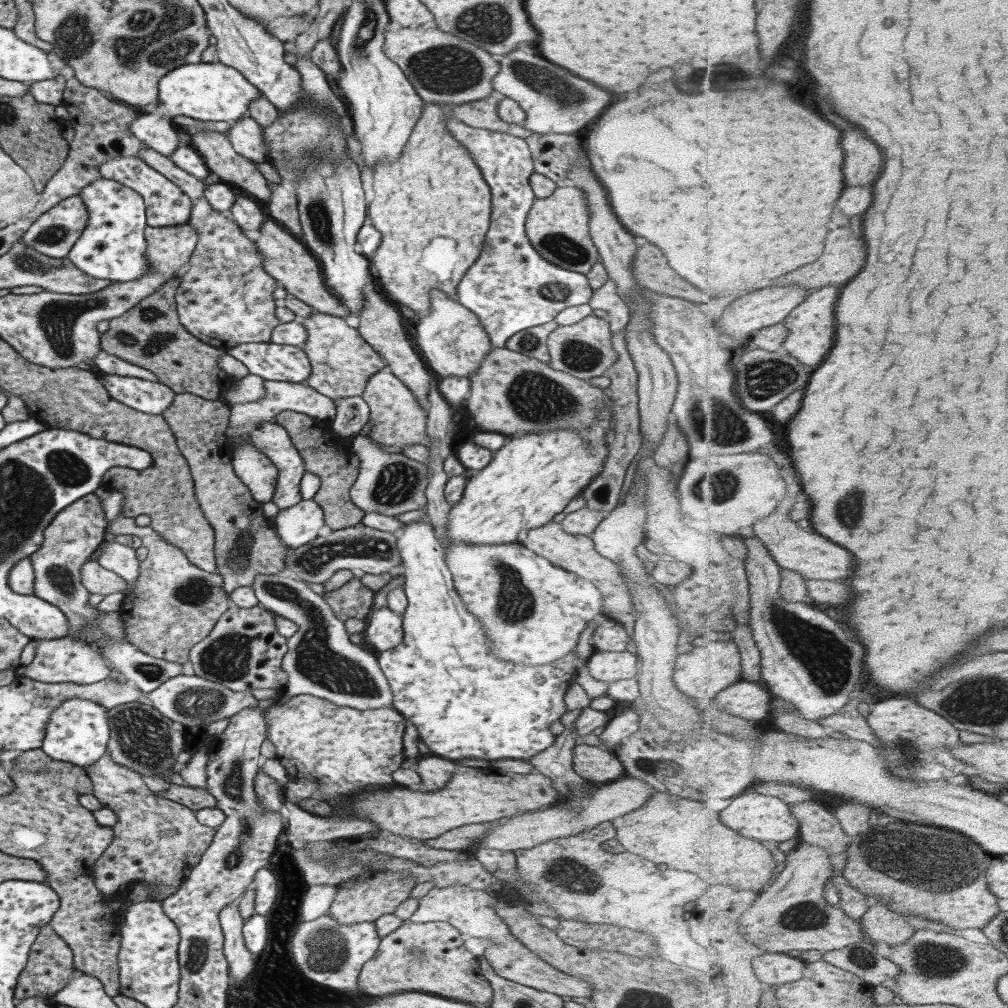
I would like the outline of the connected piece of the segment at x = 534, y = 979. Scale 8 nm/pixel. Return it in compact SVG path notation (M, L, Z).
M514 935L500 936L494 938L496 941L485 950L483 956L492 965L494 972L509 981L535 988L539 991L551 992L552 994L569 999L573 996L591 999L593 988L583 978L565 973L554 968L548 961L545 961L538 953L526 948Z

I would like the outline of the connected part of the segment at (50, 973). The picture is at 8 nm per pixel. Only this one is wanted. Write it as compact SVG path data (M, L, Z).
M49 924L44 925L40 928L36 940L32 943L27 965L18 977L15 990L16 1001L32 996L41 996L50 1000L69 983L74 969L73 950L64 939L56 934L56 931Z

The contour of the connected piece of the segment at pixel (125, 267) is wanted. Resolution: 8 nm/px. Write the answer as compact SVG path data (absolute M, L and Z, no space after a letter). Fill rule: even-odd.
M100 178L92 181L79 194L88 208L89 220L80 238L67 254L69 262L81 271L97 278L116 282L139 279L151 269L147 261L147 242L144 229L147 227L145 203L142 196L116 180Z

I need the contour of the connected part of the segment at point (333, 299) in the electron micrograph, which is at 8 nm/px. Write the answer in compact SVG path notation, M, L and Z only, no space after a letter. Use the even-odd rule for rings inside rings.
M271 218L264 221L260 232L262 236L254 242L263 256L266 272L273 279L282 283L289 295L305 302L308 306L313 307L315 311L324 314L331 314L332 316L342 318L351 315L351 312L341 303L341 300L337 299L337 296L329 291L319 261L308 250L304 242L299 241L288 230Z

